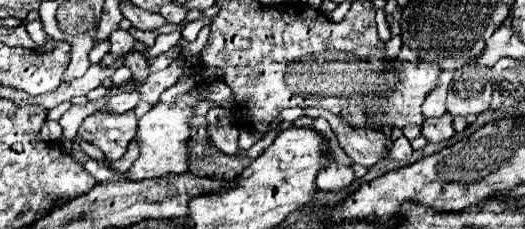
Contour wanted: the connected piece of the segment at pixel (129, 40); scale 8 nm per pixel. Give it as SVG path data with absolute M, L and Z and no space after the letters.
M118 29L118 31L110 37L110 55L112 55L114 59L118 59L118 57L130 53L130 51L134 49L135 41L135 38L128 33L128 31Z

